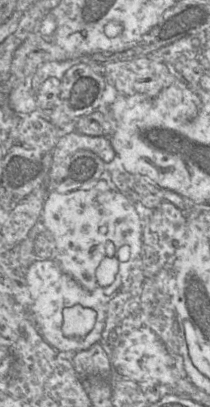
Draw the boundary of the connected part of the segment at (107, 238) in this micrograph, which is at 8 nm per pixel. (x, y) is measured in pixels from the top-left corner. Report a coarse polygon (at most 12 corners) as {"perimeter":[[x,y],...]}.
{"perimeter":[[105,180],[51,191],[31,316],[71,355],[141,268],[142,210]]}

